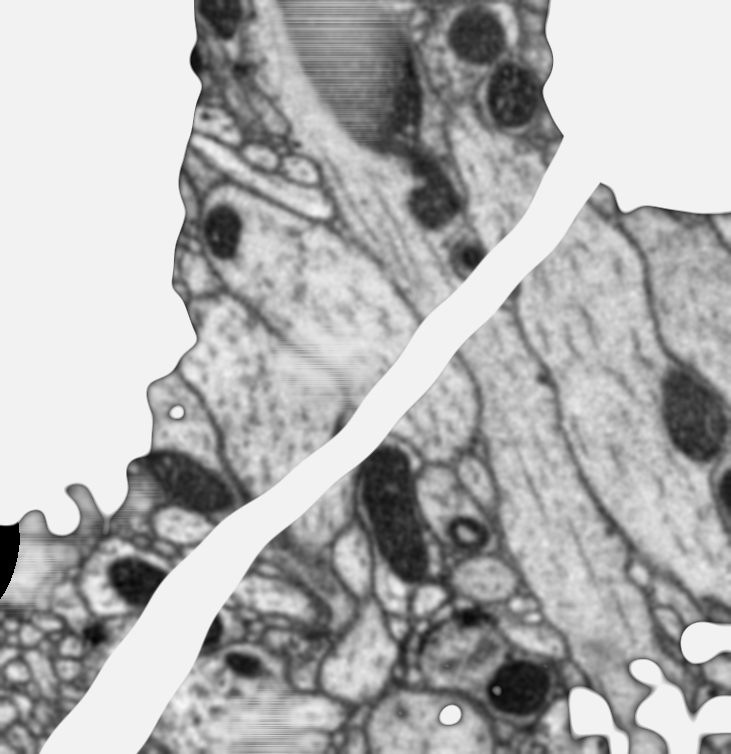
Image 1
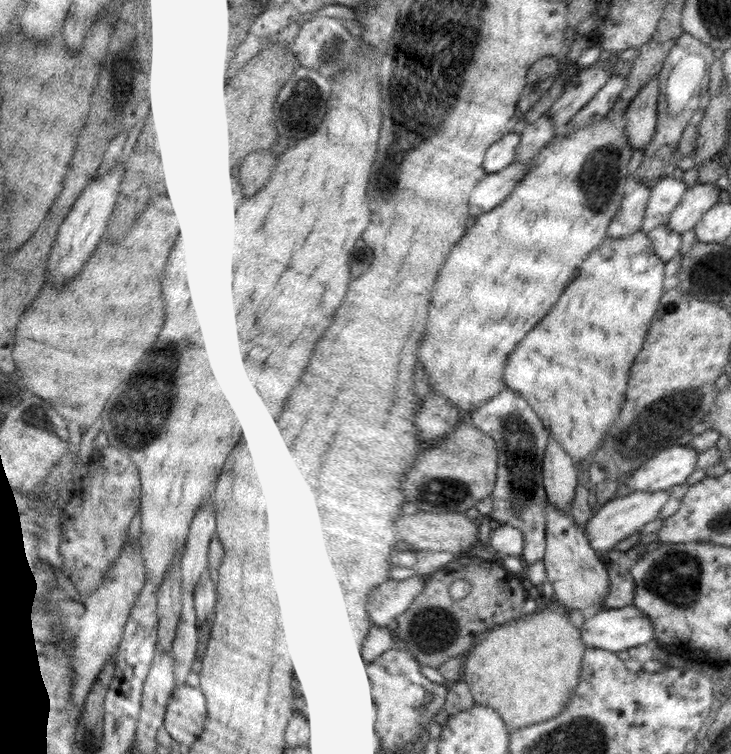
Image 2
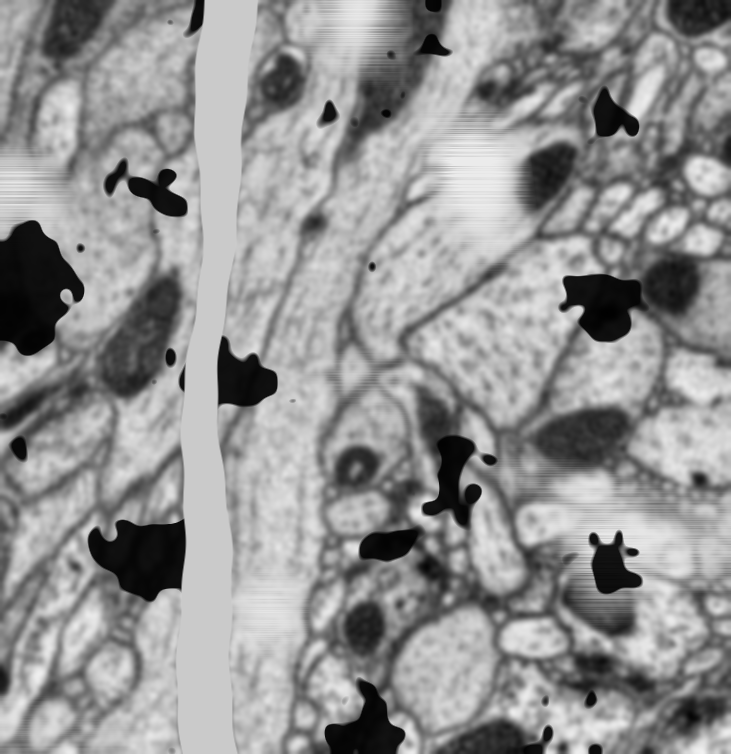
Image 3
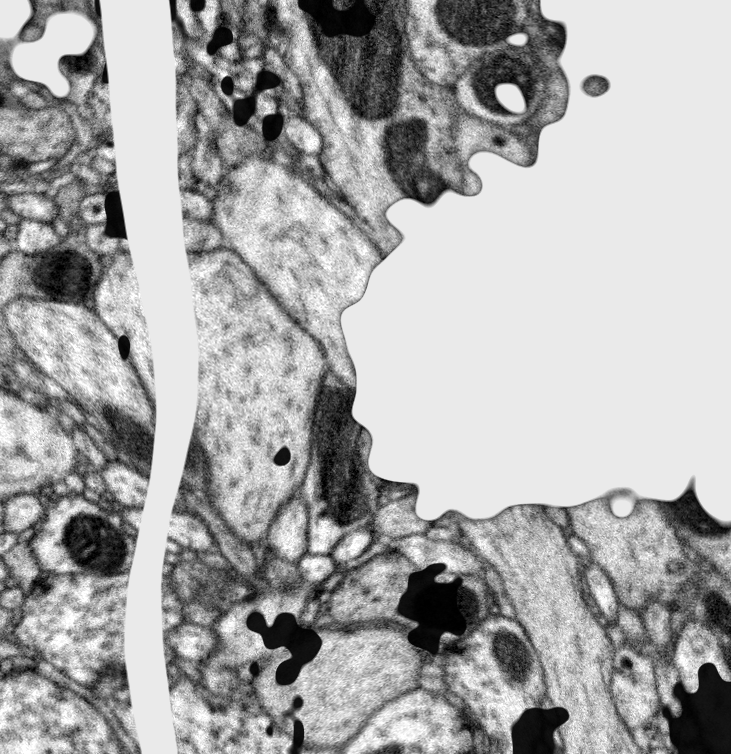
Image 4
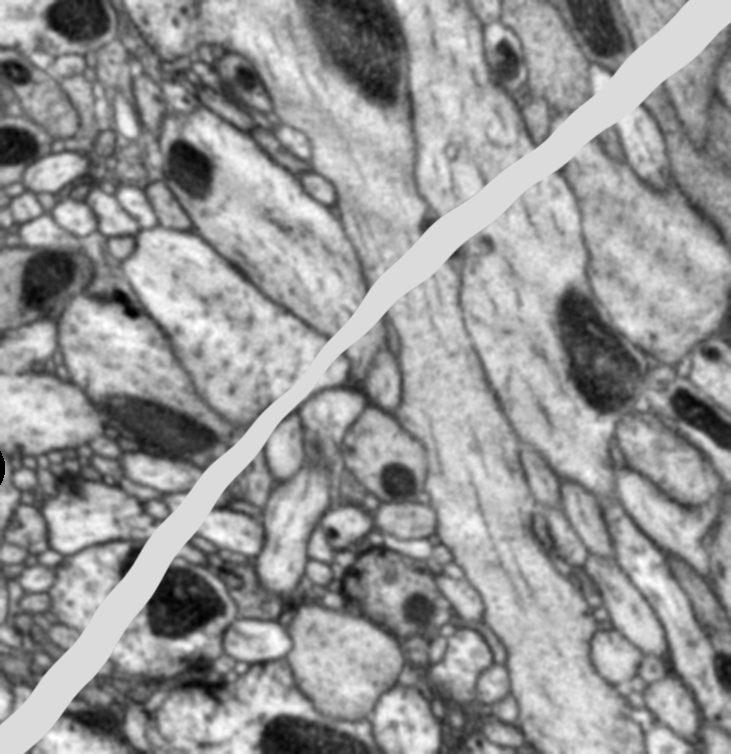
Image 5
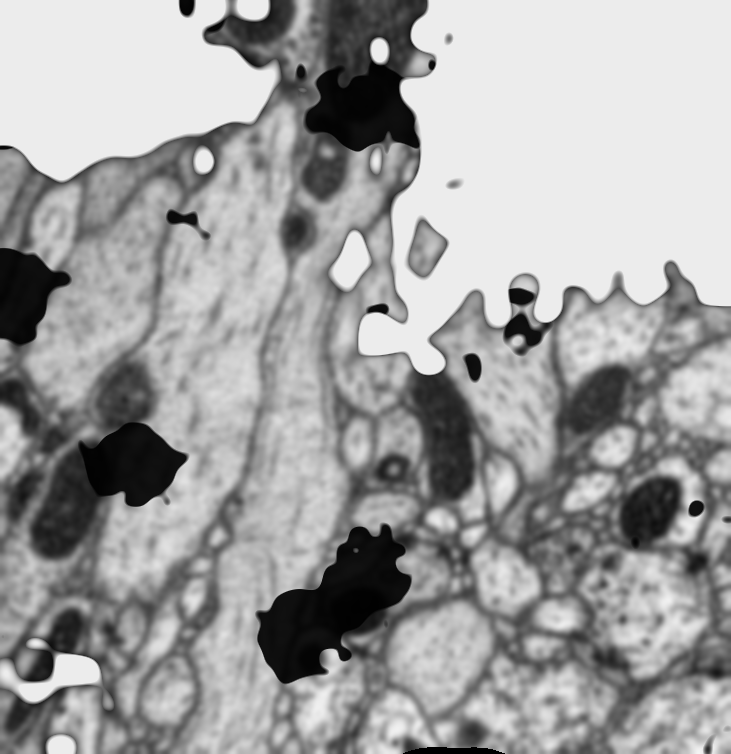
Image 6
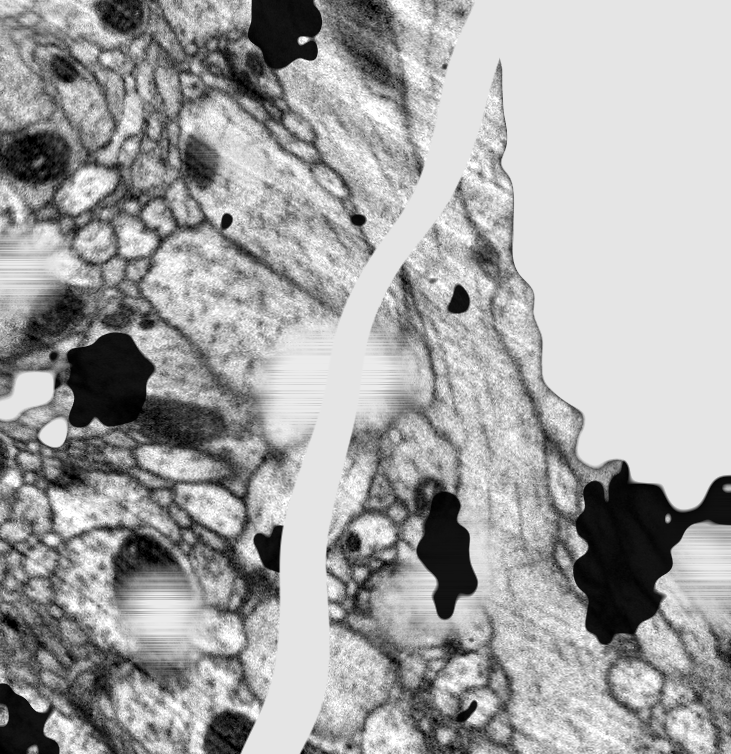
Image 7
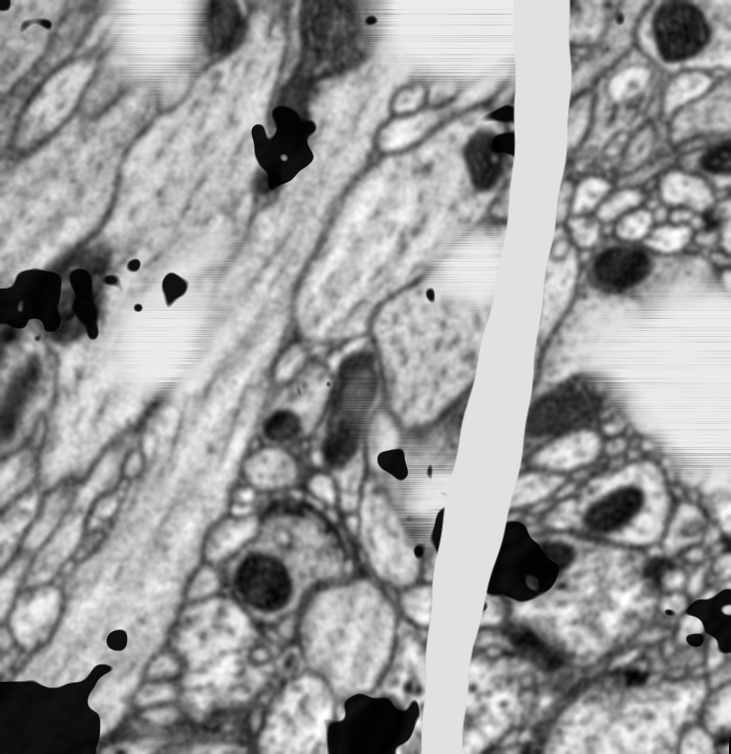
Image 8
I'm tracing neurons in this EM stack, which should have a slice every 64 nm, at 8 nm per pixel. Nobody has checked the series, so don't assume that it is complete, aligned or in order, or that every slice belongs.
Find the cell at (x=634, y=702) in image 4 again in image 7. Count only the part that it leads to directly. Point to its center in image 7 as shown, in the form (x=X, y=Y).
(x=637, y=683)

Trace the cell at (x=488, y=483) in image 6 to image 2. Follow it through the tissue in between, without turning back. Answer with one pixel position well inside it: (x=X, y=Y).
(x=559, y=475)

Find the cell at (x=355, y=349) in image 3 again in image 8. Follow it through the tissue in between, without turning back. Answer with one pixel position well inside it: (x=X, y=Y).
(x=289, y=362)

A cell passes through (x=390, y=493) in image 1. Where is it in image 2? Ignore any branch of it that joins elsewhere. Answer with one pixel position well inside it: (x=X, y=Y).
(x=519, y=498)

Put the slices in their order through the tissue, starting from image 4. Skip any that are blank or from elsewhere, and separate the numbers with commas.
4, 6, 1, 8, 2, 3, 5, 7

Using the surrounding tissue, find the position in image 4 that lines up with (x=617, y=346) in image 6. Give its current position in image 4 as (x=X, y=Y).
(x=88, y=378)

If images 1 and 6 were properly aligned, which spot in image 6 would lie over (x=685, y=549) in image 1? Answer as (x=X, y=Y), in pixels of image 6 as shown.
(x=156, y=520)

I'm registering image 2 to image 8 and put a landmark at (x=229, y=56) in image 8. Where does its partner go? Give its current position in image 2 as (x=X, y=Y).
(x=317, y=140)

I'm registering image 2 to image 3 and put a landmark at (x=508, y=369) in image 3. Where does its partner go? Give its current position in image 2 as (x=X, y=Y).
(x=584, y=381)

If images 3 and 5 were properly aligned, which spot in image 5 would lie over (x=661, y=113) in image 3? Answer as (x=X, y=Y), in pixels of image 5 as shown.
(x=103, y=121)

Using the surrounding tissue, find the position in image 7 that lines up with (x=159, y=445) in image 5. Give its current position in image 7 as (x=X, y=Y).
(x=162, y=435)

